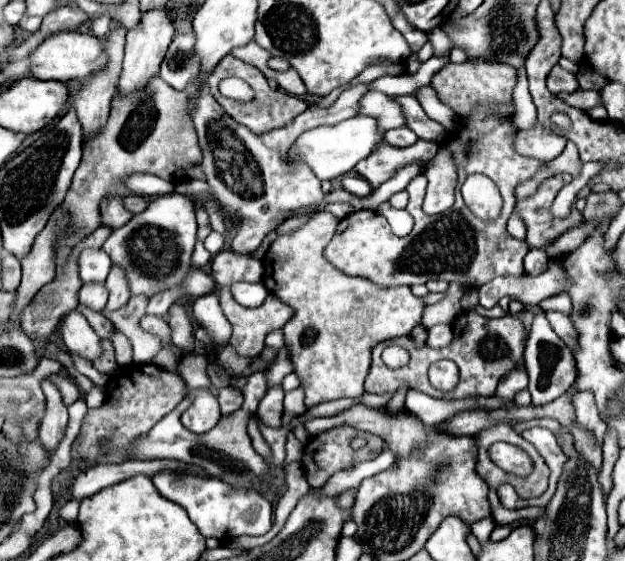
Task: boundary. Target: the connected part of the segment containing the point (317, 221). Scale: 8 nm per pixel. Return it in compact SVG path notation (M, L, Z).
M316 213L302 229L278 237L266 251L262 283L282 303L294 309L292 319L282 327L294 371L306 393L306 407L322 401L358 397L364 393L364 379L370 369L370 349L378 341L410 335L422 323L424 301L414 297L410 287L378 289L366 279L354 279L338 271L322 255L336 231L338 219L330 213Z

